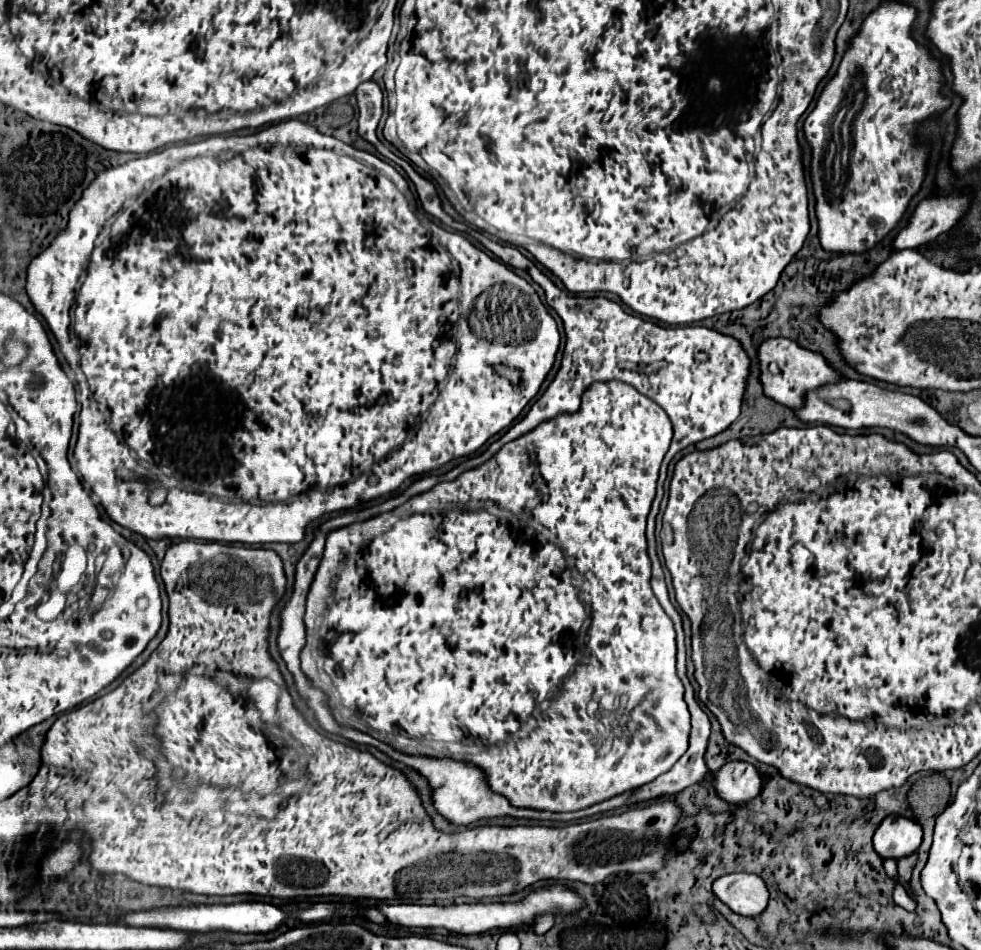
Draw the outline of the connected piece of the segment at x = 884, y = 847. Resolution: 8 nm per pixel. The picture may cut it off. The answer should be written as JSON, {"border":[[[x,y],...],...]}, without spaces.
{"border":[[[886,817],[874,835],[874,849],[882,859],[902,859],[922,845],[922,827],[906,817]]]}

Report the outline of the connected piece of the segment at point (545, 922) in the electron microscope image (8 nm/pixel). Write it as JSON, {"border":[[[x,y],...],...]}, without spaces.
{"border":[[[552,914],[542,915],[542,917],[538,917],[538,919],[536,919],[532,929],[538,934],[544,934],[553,927],[554,923],[555,919]]]}

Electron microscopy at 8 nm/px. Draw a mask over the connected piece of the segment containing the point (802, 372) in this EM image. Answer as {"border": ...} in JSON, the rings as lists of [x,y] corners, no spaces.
{"border":[[[766,339],[758,349],[758,359],[760,359],[760,371],[762,371],[760,381],[764,387],[764,395],[790,409],[800,409],[810,389],[818,389],[818,385],[828,385],[830,381],[842,381],[842,373],[834,369],[822,357],[822,353],[812,353],[810,349],[802,349],[796,341],[790,339]]]}

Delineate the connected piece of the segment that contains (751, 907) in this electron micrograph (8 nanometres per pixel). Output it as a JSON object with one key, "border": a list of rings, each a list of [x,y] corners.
{"border":[[[728,873],[712,885],[714,895],[734,913],[758,917],[768,905],[768,889],[754,873]]]}

